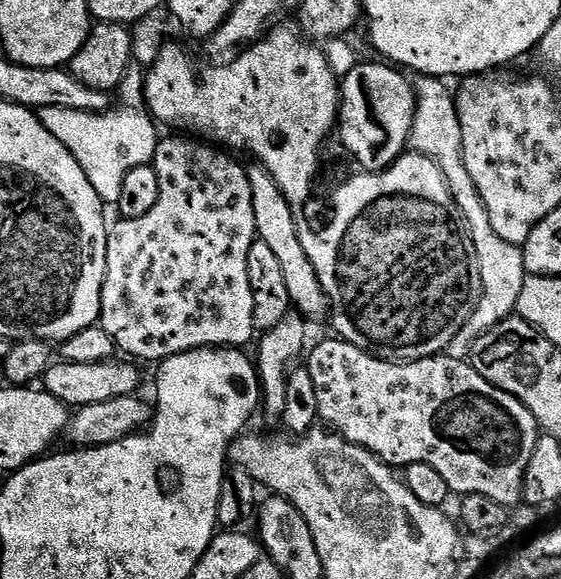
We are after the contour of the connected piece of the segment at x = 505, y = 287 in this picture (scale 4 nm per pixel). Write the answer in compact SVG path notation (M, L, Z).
M424 76L417 81L418 105L414 111L414 125L410 131L409 147L419 152L421 156L432 158L438 163L452 190L454 201L460 206L462 219L470 229L472 242L476 246L476 256L480 262L482 293L468 322L460 326L460 334L452 338L452 342L445 350L445 355L451 356L454 360L469 361L470 351L473 350L479 338L488 330L492 330L492 326L515 315L520 302L520 290L524 286L528 273L524 266L521 247L505 240L492 226L492 218L486 203L482 201L478 184L472 178L470 171L466 169L456 96L453 91L449 92L446 89L446 84L445 79L436 76Z

